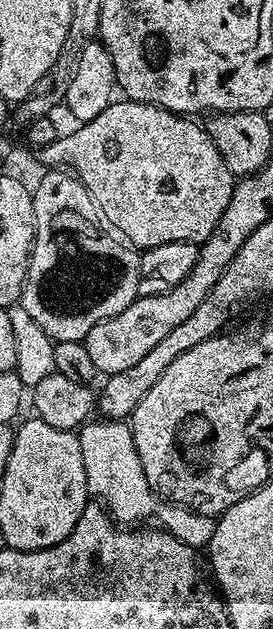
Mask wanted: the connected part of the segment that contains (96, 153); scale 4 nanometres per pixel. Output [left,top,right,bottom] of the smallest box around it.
[37,98,236,250]

